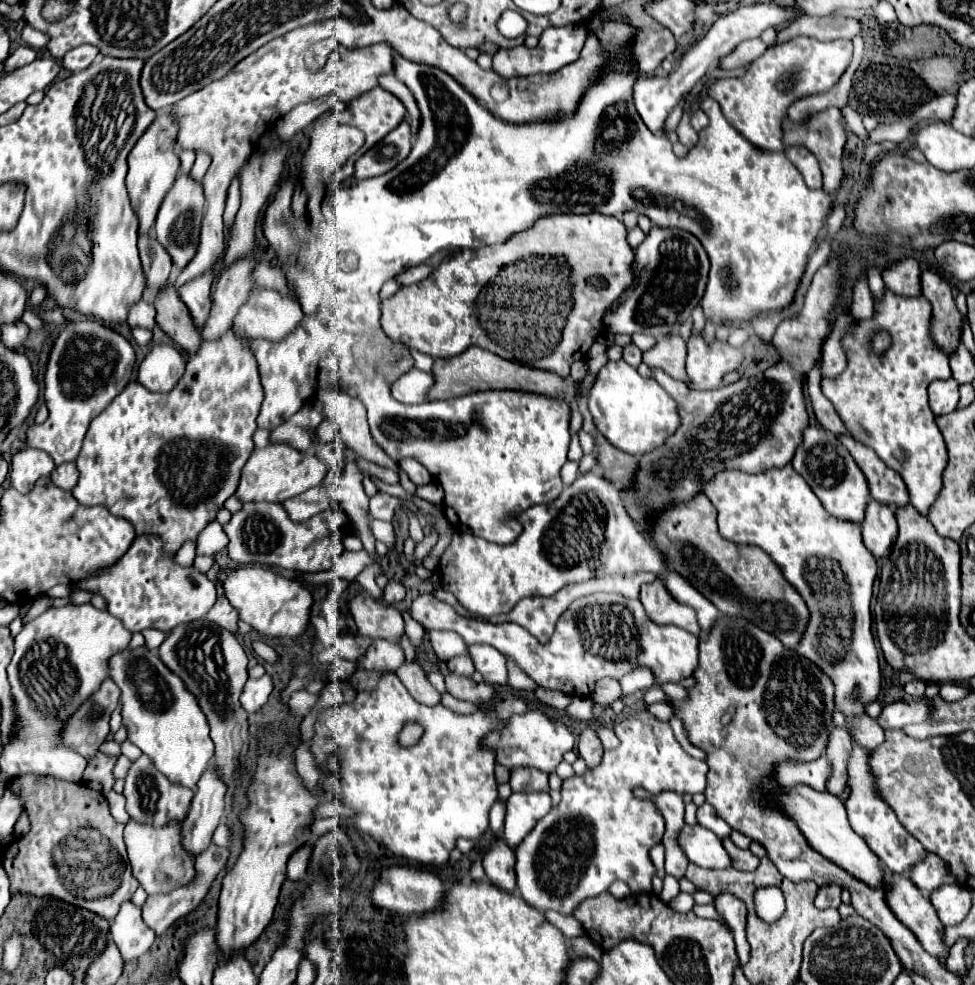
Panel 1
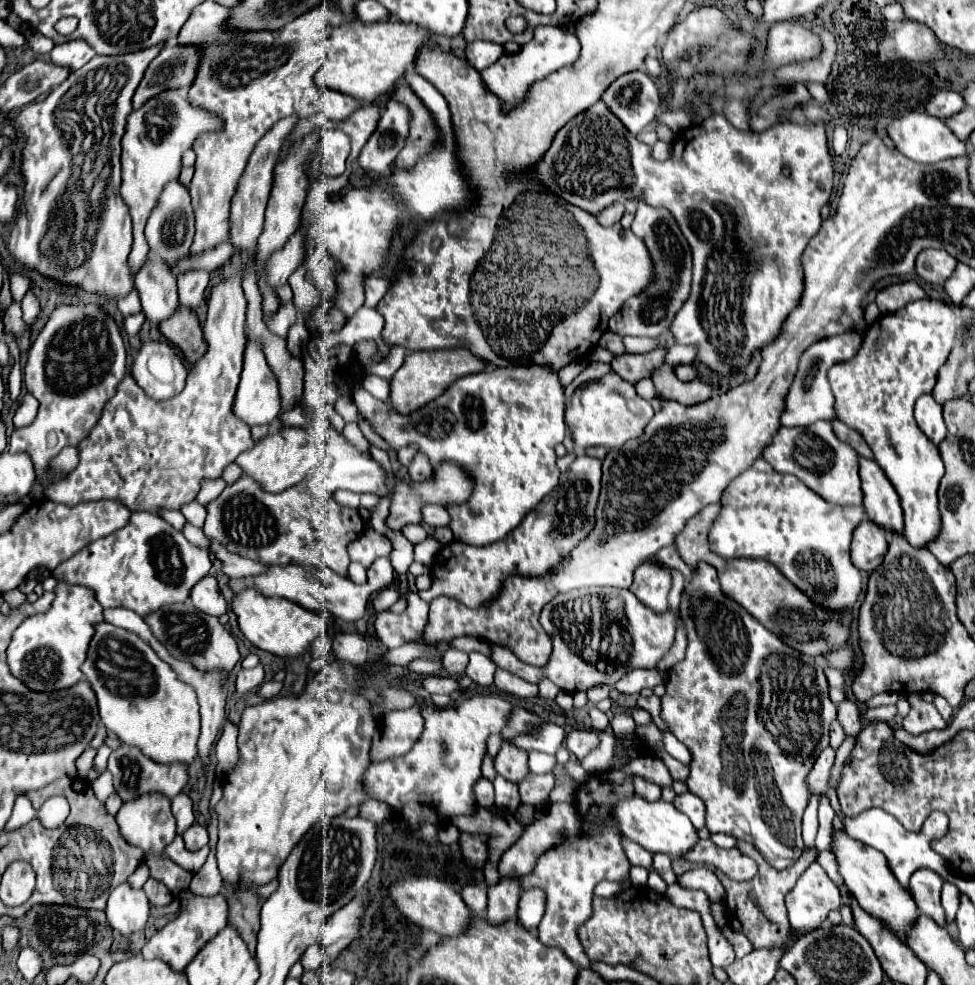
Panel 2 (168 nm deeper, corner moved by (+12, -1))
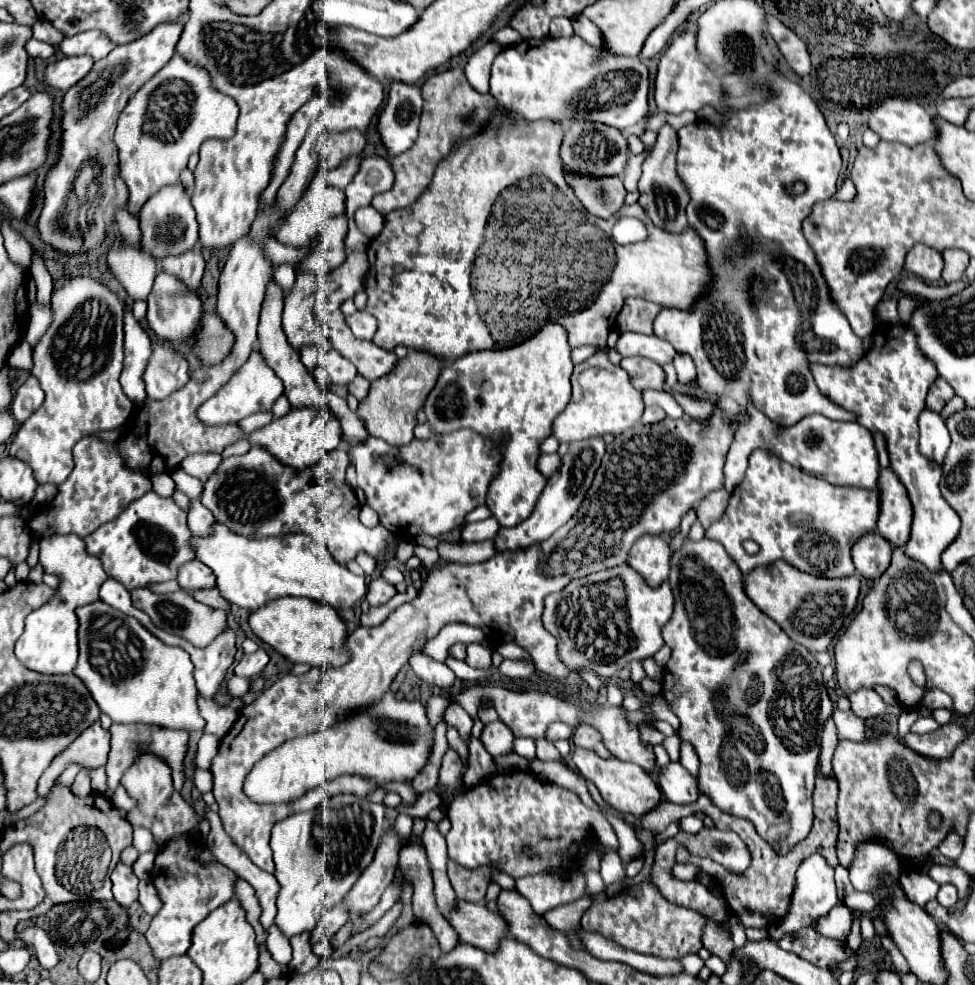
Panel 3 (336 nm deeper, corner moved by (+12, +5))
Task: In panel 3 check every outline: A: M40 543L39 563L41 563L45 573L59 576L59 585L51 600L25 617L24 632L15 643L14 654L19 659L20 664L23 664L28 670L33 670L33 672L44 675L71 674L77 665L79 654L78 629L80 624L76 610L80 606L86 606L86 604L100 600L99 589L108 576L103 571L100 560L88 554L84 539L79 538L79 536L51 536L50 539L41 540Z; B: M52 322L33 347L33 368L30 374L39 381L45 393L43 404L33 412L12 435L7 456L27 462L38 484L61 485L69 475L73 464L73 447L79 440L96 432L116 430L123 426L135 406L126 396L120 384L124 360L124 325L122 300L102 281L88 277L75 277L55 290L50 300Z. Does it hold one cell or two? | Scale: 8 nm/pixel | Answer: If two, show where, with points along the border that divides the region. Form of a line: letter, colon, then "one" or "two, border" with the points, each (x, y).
A: one
B: one

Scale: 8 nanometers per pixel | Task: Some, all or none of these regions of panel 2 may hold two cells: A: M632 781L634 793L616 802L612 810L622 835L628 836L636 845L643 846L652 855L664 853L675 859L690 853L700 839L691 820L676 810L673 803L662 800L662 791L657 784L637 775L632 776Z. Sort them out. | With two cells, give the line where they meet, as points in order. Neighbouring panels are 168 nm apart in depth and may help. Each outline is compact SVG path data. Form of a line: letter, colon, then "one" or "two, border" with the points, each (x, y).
A: two, border (634, 793), (638, 793), (649, 801), (661, 799)

